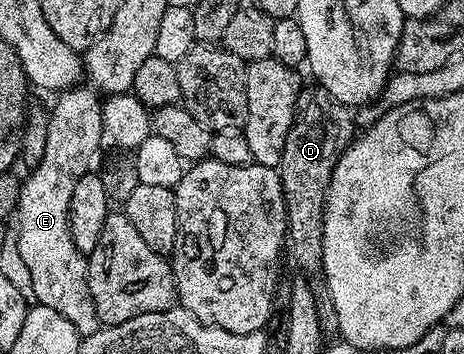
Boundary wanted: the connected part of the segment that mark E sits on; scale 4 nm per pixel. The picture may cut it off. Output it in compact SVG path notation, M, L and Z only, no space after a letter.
M80 89L61 91L55 97L58 99L50 110L50 116L48 114L45 119L45 139L41 143L44 156L40 164L25 175L16 211L16 219L18 218L16 237L20 256L28 267L28 272L32 272L34 302L39 306L47 306L53 308L55 312L60 312L64 320L72 320L79 336L85 336L99 330L100 323L96 316L96 304L92 304L92 296L88 292L87 255L80 253L76 244L72 244L70 239L70 201L72 188L76 188L76 180L80 180L80 176L84 176L91 169L90 161L93 160L98 145L104 142L104 133L100 98L90 90Z

